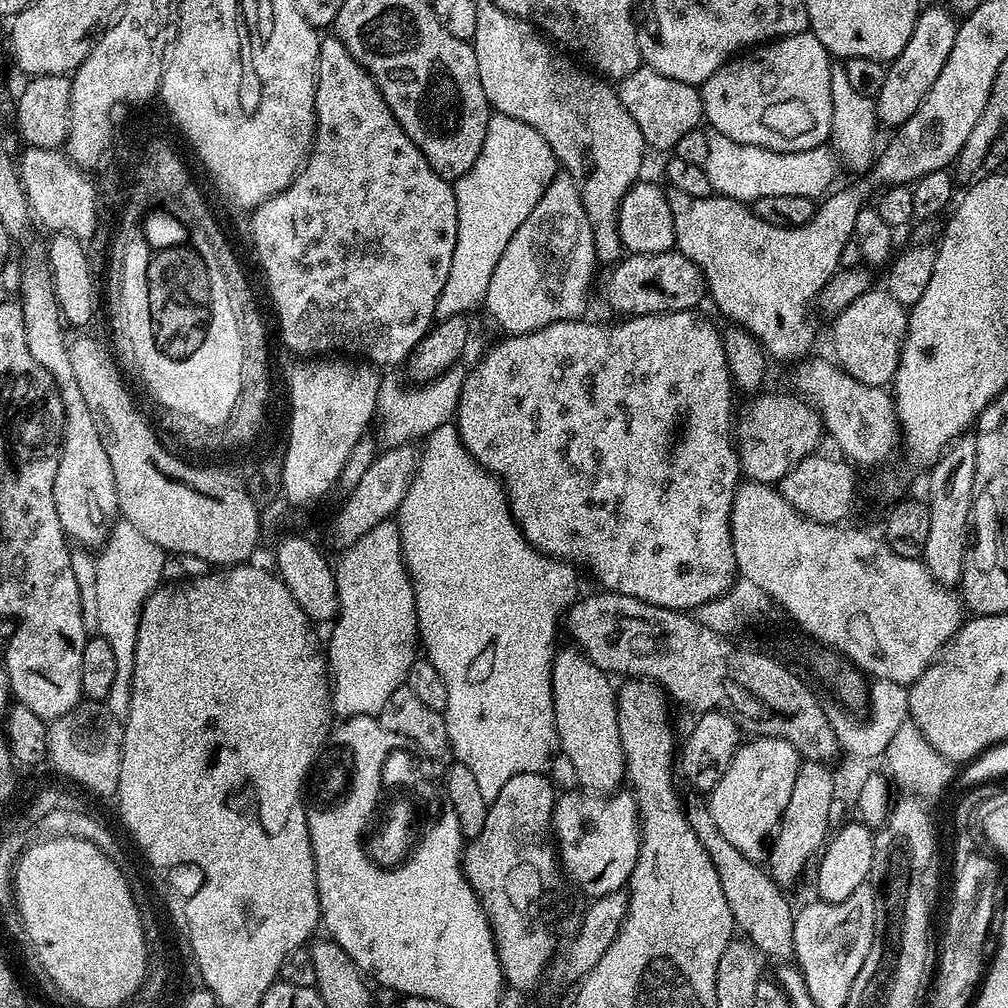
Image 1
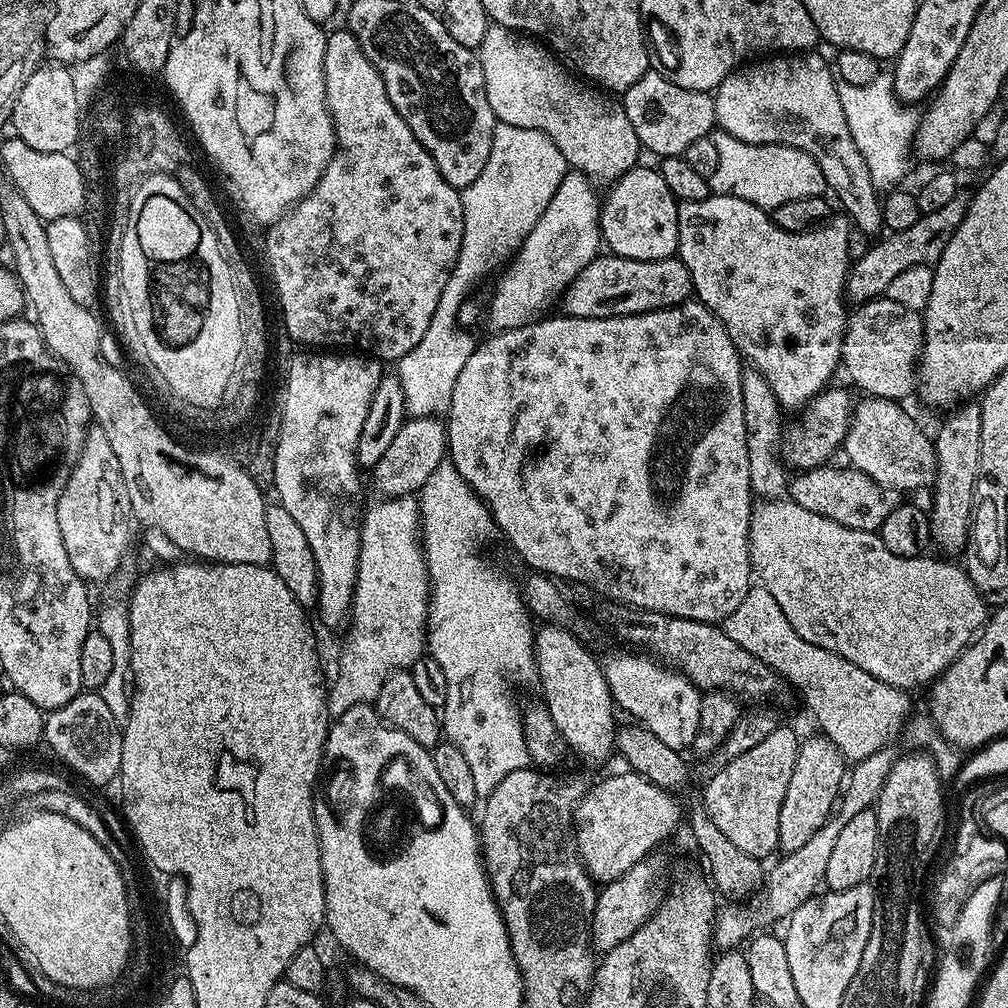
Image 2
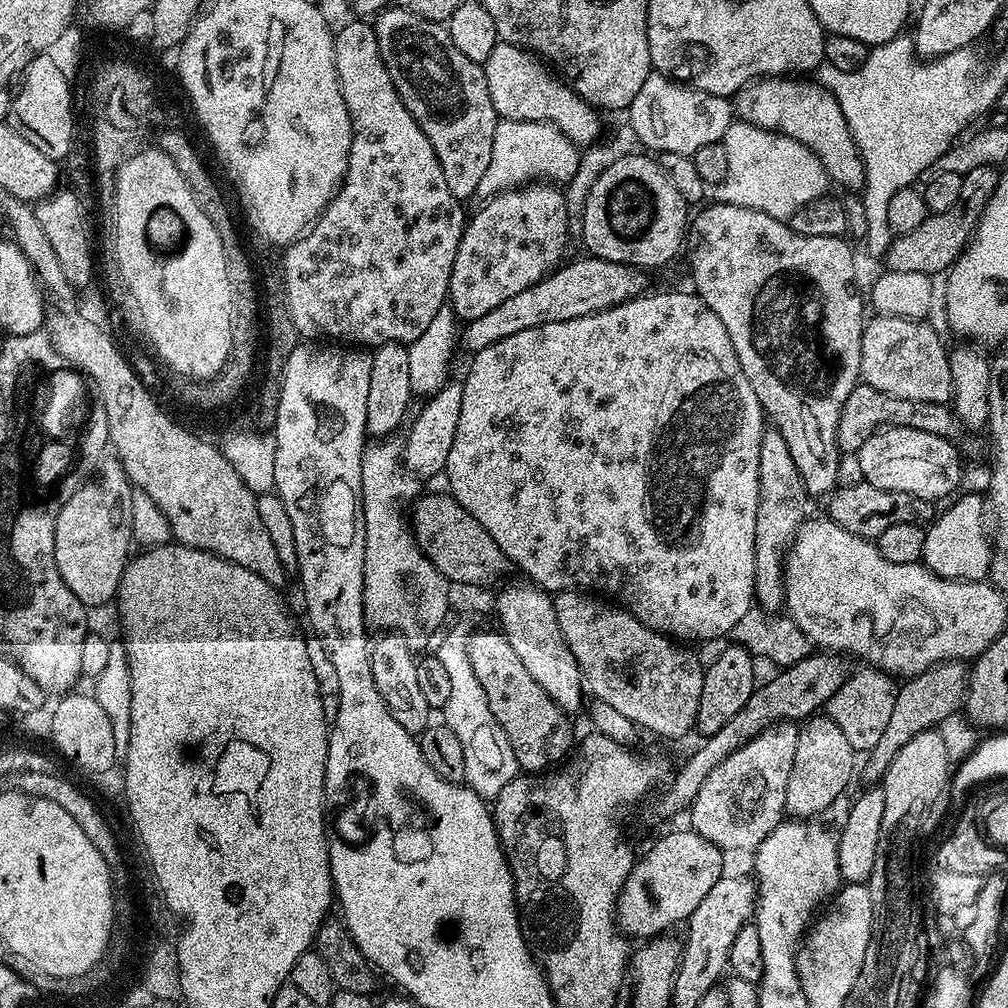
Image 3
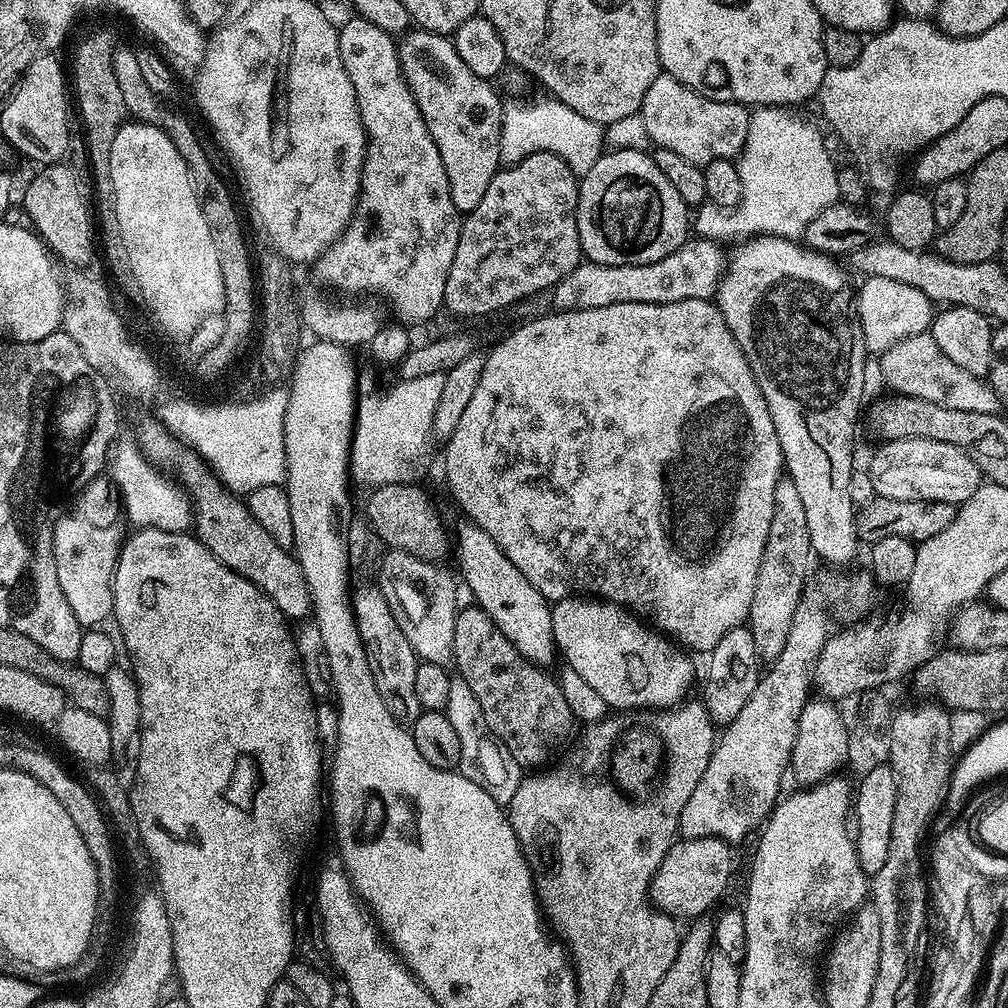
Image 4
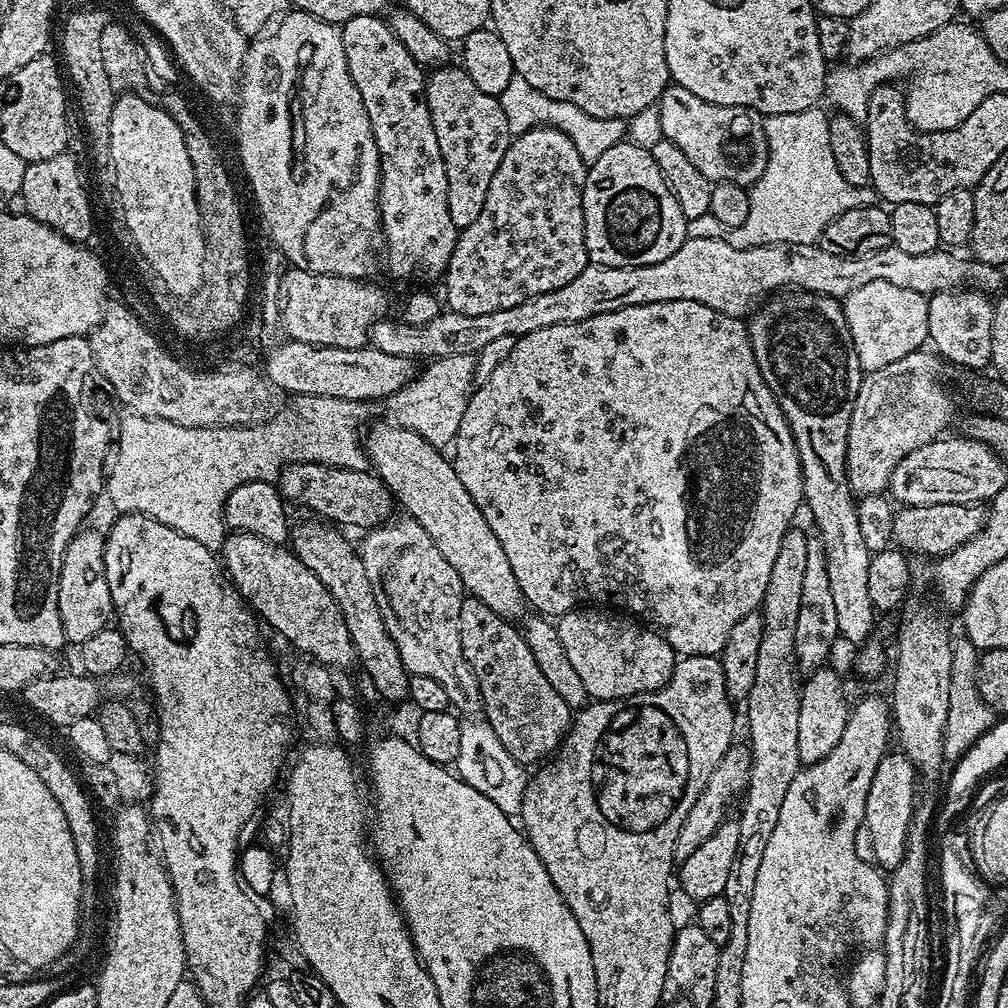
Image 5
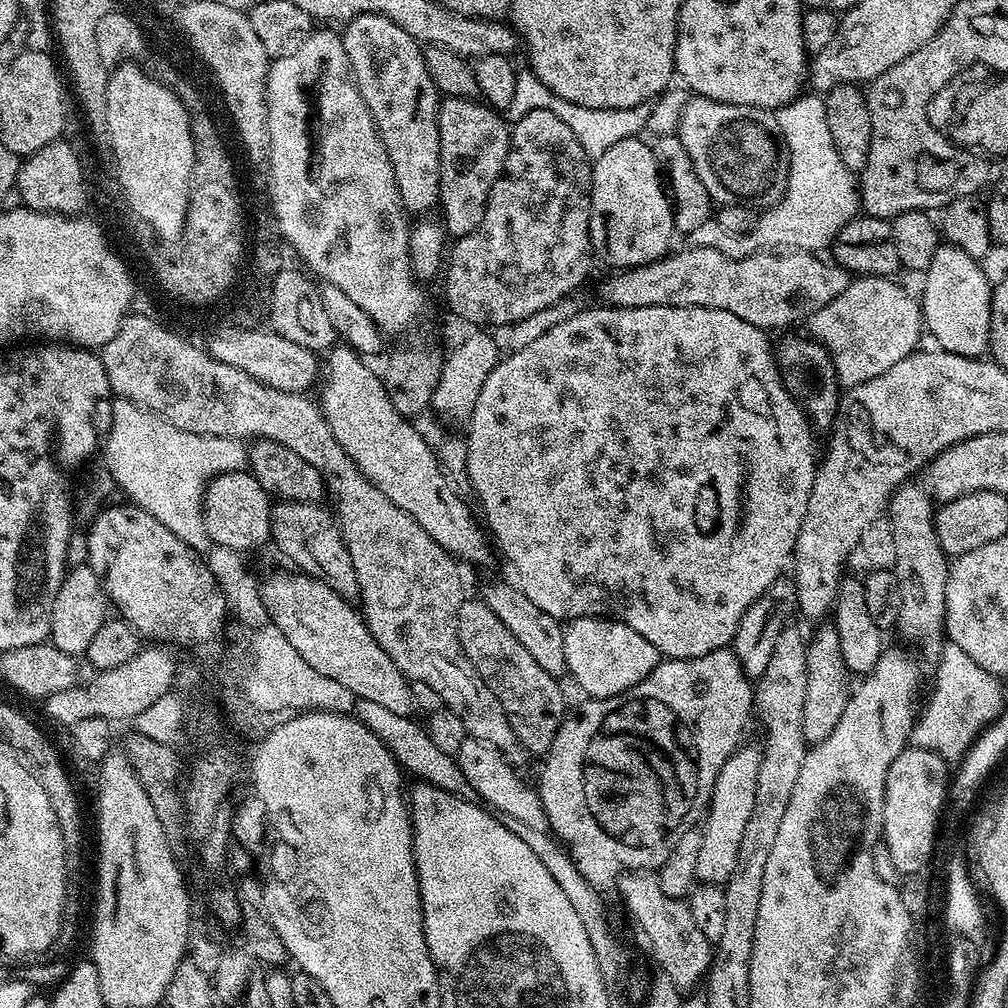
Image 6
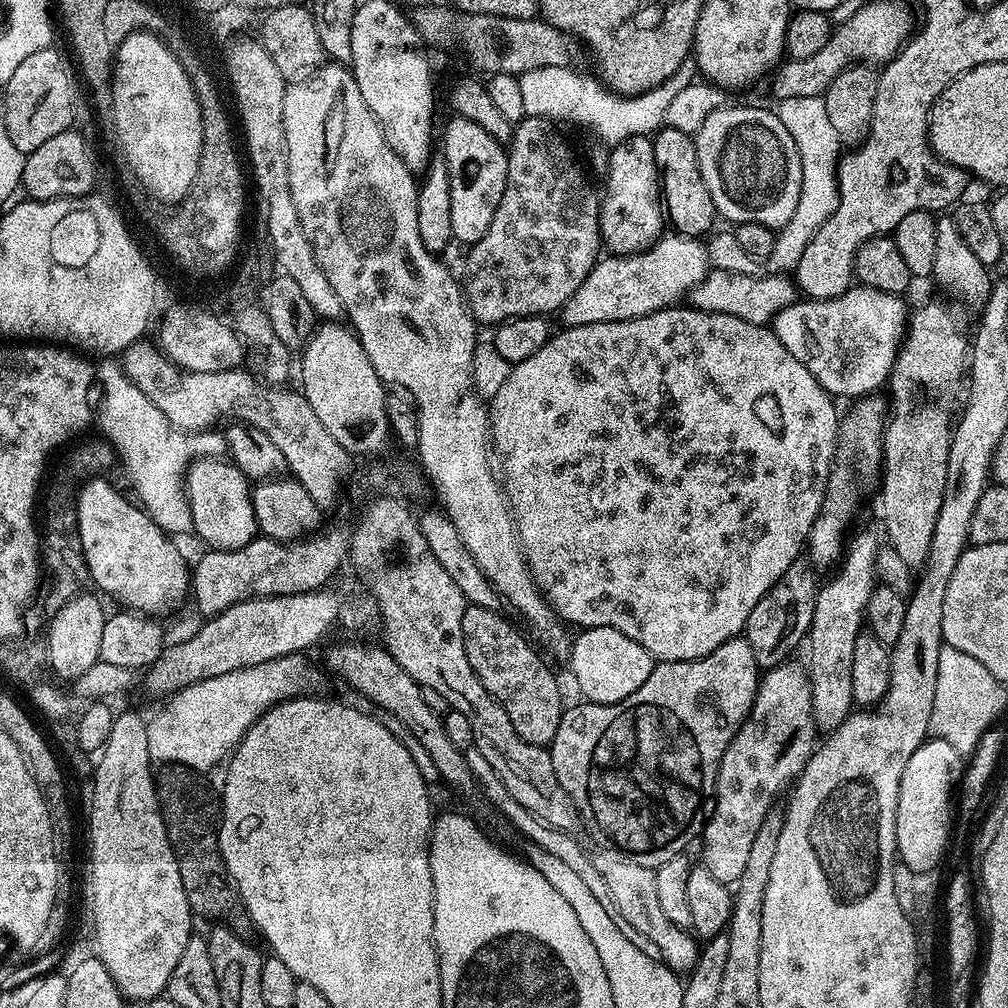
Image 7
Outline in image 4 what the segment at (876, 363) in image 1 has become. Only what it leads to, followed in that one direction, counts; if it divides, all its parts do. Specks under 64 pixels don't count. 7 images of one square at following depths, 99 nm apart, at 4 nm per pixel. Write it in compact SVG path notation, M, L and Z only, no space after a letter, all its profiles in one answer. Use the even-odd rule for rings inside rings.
M928 332L902 338L902 342L879 353L878 360L885 382L901 396L938 402L938 406L950 406L950 410L974 410L974 414L997 414L1001 411L1000 395L987 379L970 374L970 370L962 370L962 366L950 362L950 358L938 350L938 342L934 342Z

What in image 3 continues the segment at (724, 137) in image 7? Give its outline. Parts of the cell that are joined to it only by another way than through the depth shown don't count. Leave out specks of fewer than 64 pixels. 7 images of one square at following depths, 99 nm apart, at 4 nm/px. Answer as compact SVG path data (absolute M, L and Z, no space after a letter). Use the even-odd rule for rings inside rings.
M653 71L652 75L646 78L646 82L642 82L642 90L634 94L634 102L626 109L627 123L631 124L634 134L638 134L641 145L652 154L665 152L692 156L698 150L702 150L702 146L721 143L733 119L734 104L729 97L715 96L709 92L691 88L689 84L680 84L677 80L671 80L670 77L658 71Z

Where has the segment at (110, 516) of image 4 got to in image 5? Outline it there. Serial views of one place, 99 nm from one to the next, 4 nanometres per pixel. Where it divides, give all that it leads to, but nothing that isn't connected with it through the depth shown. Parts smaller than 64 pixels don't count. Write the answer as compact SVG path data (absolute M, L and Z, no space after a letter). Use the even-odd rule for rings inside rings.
M81 530L66 546L66 554L62 554L62 570L58 578L58 614L62 618L64 639L72 646L86 642L86 638L98 634L98 630L109 627L114 616L110 582L106 582L104 537L103 531Z

